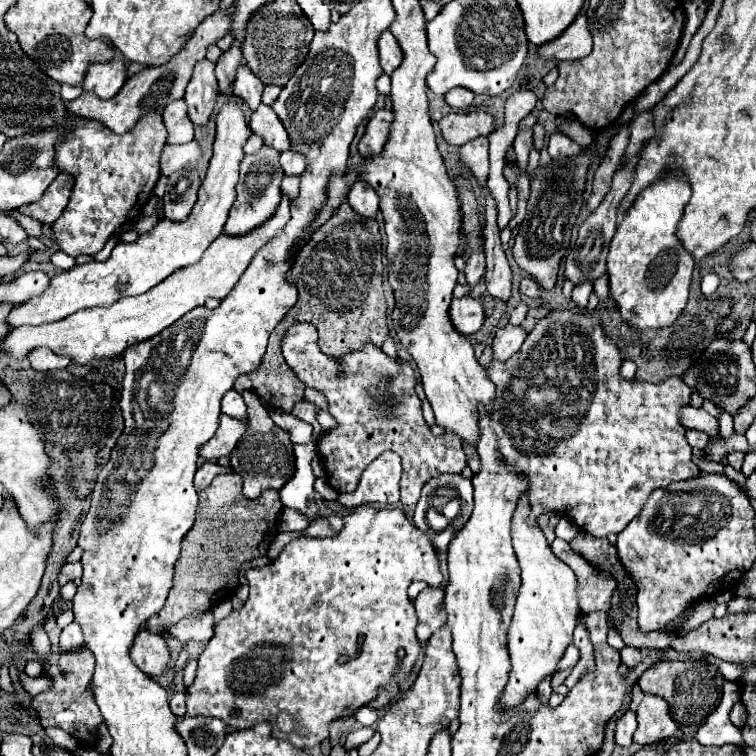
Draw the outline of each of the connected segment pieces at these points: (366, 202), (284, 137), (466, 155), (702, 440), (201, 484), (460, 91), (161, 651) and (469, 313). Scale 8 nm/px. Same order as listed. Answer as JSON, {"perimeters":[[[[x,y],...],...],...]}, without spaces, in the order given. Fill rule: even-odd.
{"perimeters":[[[[356,182],[350,188],[348,204],[364,218],[374,218],[378,214],[378,194],[366,182]]],[[[260,104],[260,108],[252,114],[250,128],[254,134],[264,138],[264,144],[272,146],[274,150],[290,150],[288,132],[272,108]]],[[[478,136],[476,140],[462,144],[458,162],[470,170],[470,174],[478,180],[480,186],[486,186],[488,168],[490,168],[490,164],[488,164],[488,138]]],[[[688,430],[686,436],[688,436],[688,444],[692,444],[692,448],[700,448],[702,450],[710,442],[708,434],[706,432],[700,432],[700,430]]],[[[204,462],[204,464],[198,468],[198,472],[196,472],[194,484],[196,484],[198,490],[202,490],[202,488],[206,488],[216,476],[220,476],[220,474],[228,474],[228,472],[232,472],[232,470],[220,466],[220,464],[216,464],[216,462]]],[[[454,88],[444,96],[446,104],[452,110],[468,110],[468,106],[472,104],[472,98],[474,98],[474,94],[468,88]]],[[[142,630],[134,640],[132,660],[142,672],[162,676],[170,666],[168,644],[162,640],[162,636],[152,636],[152,632]]],[[[472,296],[456,298],[456,300],[452,300],[452,306],[450,306],[450,318],[452,318],[452,324],[456,330],[460,330],[466,336],[474,334],[484,324],[484,318],[486,318],[484,304],[482,304],[482,300],[472,298]]]]}

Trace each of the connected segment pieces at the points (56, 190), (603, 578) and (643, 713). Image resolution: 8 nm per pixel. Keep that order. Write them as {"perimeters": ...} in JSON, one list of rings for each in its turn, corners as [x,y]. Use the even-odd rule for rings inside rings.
{"perimeters":[[[[66,172],[58,174],[58,178],[48,186],[48,192],[44,192],[44,196],[36,204],[24,204],[20,212],[40,220],[42,224],[54,224],[68,204],[72,184],[72,176],[68,176]]],[[[556,538],[552,542],[552,552],[558,560],[568,564],[578,578],[580,610],[584,614],[590,614],[596,610],[608,612],[610,598],[612,598],[612,592],[616,588],[616,580],[612,580],[612,574],[598,572],[596,568],[592,568],[592,564],[588,564],[588,560],[584,560],[580,554],[572,552],[570,544],[560,540],[560,538]]],[[[646,694],[636,714],[638,714],[638,730],[634,734],[634,742],[640,746],[668,740],[678,730],[676,722],[668,714],[668,704],[658,696]]]]}

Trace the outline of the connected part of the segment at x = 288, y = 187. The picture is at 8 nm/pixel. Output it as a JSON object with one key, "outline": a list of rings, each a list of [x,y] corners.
{"outline":[[[284,176],[284,180],[282,180],[282,192],[288,194],[290,200],[294,200],[298,196],[298,182],[300,182],[300,178],[296,178],[296,176],[294,178]]]}

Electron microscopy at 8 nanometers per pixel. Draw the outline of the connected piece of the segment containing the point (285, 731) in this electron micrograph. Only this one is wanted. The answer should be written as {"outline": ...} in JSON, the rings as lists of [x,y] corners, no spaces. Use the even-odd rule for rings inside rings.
{"outline":[[[362,504],[362,506],[354,508],[350,514],[346,514],[344,516],[344,528],[340,530],[340,534],[336,538],[306,538],[306,536],[296,538],[270,564],[266,564],[262,568],[250,568],[246,572],[246,578],[248,578],[248,586],[250,586],[250,594],[248,594],[246,604],[240,610],[232,610],[224,620],[220,620],[216,624],[214,636],[208,640],[206,650],[198,658],[196,678],[186,688],[186,716],[220,718],[220,720],[232,724],[232,728],[236,728],[236,730],[252,728],[258,722],[268,722],[272,728],[272,736],[276,736],[278,740],[286,740],[286,742],[294,744],[296,748],[310,748],[310,746],[322,744],[328,738],[328,726],[332,720],[354,716],[356,710],[362,708],[364,704],[368,704],[372,698],[376,698],[378,690],[382,686],[386,686],[392,678],[402,682],[410,674],[410,668],[420,654],[420,644],[418,644],[416,634],[414,634],[416,612],[414,612],[412,602],[408,600],[406,590],[414,580],[424,580],[428,586],[440,586],[444,580],[444,576],[438,568],[436,550],[432,548],[432,542],[428,540],[428,536],[424,536],[424,532],[420,532],[404,516],[402,510],[376,508],[370,504]],[[400,648],[406,650],[406,656],[398,664],[396,652]]]}

